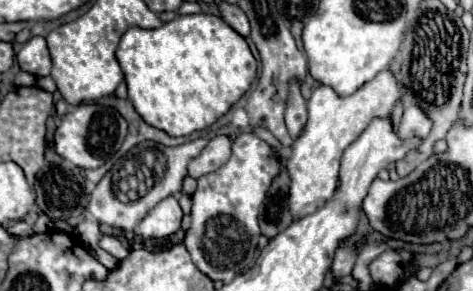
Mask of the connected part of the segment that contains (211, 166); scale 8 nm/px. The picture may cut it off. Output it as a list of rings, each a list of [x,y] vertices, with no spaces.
[[[218,135],[210,139],[210,143],[204,147],[204,151],[192,159],[188,165],[188,175],[198,179],[202,175],[208,175],[216,169],[220,169],[230,159],[230,139],[224,135]]]

